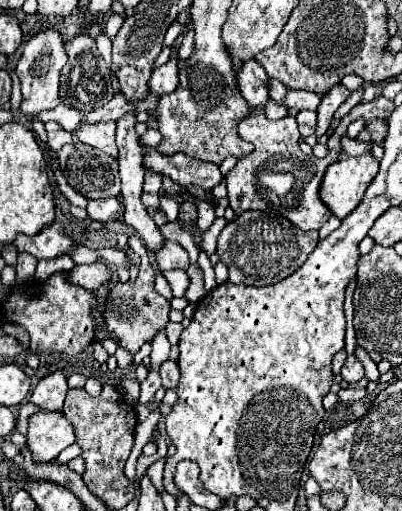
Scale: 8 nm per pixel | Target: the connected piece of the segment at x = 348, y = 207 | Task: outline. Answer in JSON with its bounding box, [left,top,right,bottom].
[319,171,363,219]

